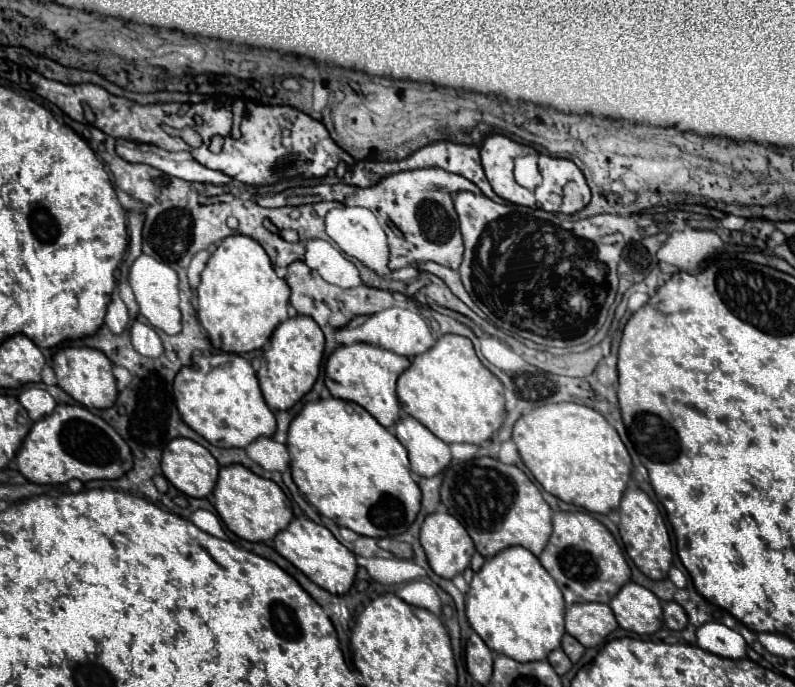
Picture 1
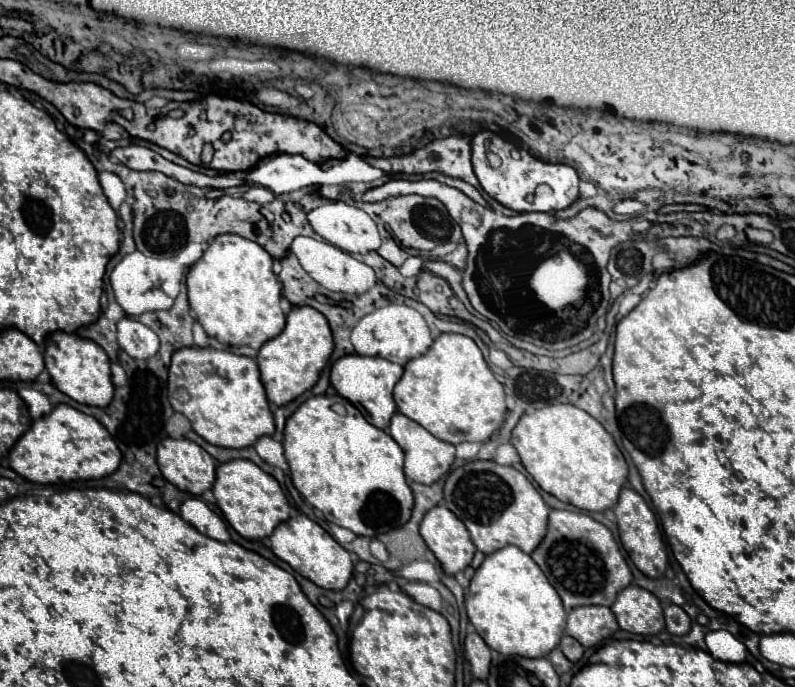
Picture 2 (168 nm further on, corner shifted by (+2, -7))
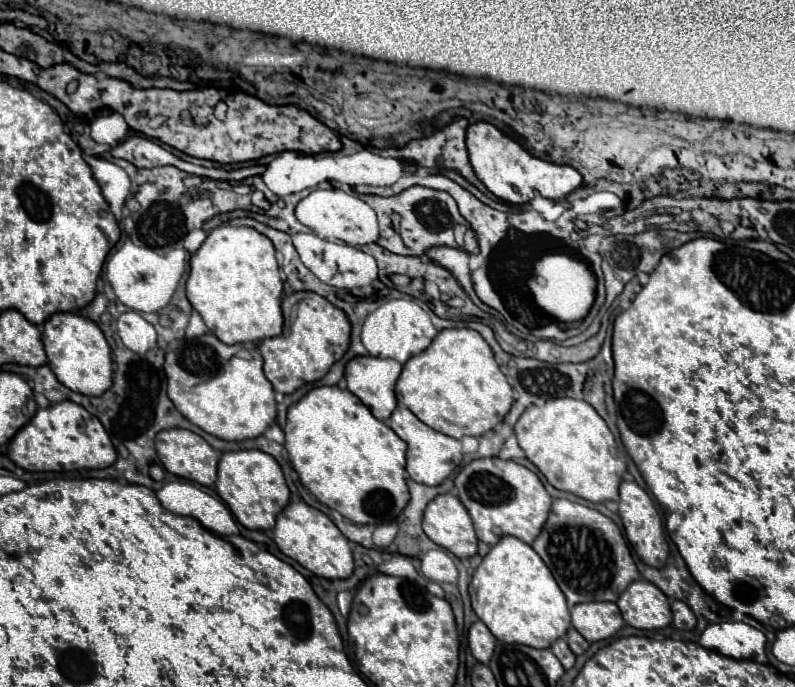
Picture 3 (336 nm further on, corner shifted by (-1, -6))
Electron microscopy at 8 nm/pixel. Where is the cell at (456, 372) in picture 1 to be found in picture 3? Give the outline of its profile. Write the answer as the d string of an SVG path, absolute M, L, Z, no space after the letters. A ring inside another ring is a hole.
M470 328L440 330L430 348L412 356L396 382L396 398L426 426L452 438L482 436L508 414L512 386L494 360L486 340Z

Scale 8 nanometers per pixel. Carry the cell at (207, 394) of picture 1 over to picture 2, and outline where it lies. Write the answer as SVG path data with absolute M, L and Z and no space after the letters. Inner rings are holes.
M185 347L171 359L167 383L171 407L183 413L191 421L193 431L211 445L245 449L259 437L275 433L275 421L255 359L225 349Z

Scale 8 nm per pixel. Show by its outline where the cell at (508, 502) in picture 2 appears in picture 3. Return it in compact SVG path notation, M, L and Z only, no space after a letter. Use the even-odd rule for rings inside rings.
M500 458L472 460L458 472L454 486L458 498L470 512L478 540L490 546L494 546L506 534L516 536L526 544L532 544L538 532L542 530L552 506L552 496L546 492L540 478L526 466L516 464L514 460Z

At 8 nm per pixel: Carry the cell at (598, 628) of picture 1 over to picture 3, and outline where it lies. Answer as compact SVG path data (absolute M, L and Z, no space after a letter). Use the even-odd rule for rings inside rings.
M584 602L572 608L572 626L588 642L598 642L614 636L624 626L624 618L614 602Z

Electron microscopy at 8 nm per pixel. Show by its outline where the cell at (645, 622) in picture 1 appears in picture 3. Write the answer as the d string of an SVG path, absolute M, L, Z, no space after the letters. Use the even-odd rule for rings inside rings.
M648 580L632 582L618 598L622 618L640 630L664 628L672 622L672 610L664 592Z

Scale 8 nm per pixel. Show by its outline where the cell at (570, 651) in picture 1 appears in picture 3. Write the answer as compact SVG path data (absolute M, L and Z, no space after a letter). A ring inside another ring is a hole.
M574 628L568 630L568 634L566 634L566 642L568 642L568 646L570 646L570 650L572 650L574 654L582 654L582 652L590 646L590 642L588 642L578 630L574 630Z

